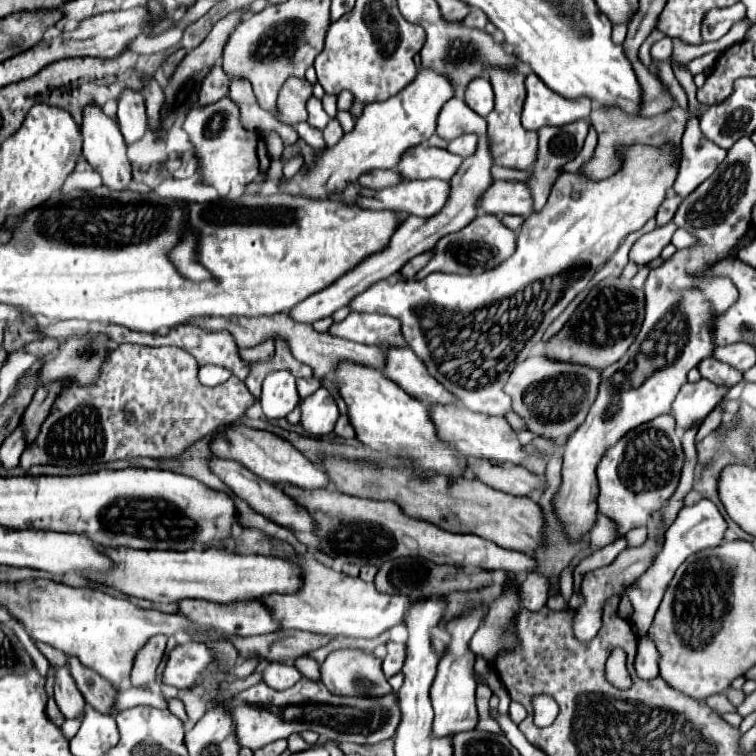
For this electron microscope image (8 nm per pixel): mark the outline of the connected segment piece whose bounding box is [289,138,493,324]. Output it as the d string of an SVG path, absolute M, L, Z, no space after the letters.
M481 138L479 140L479 148L477 148L477 154L463 160L461 168L457 170L457 176L453 176L453 180L449 182L451 184L451 190L449 190L449 204L445 204L445 208L437 214L437 216L429 216L429 218L417 218L415 216L409 216L401 226L399 230L393 234L391 238L391 244L389 248L385 248L383 252L377 252L373 256L369 256L367 260L363 260L357 268L349 270L345 276L341 276L337 282L333 282L331 286L327 286L325 290L309 296L307 300L299 302L291 312L289 312L289 318L293 318L295 322L299 324L313 324L315 320L321 320L321 318L327 318L331 316L335 310L347 306L353 296L365 292L371 284L379 282L379 280L385 280L389 276L393 276L395 272L399 272L403 268L403 264L407 264L413 256L417 256L419 252L427 252L431 250L437 240L441 240L441 236L447 236L449 232L459 232L461 228L465 228L465 224L469 224L475 214L477 214L477 200L479 196L489 188L489 184L493 182L491 178L491 166L493 166L493 160L491 160L491 154L489 154L489 142L487 138Z

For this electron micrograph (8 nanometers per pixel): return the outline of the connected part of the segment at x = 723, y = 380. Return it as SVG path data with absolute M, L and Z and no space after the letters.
M705 358L701 360L701 364L697 366L699 374L715 384L723 384L723 386L733 386L735 382L741 382L743 380L743 372L737 372L737 368L725 364L725 362L717 362L717 360L711 360Z

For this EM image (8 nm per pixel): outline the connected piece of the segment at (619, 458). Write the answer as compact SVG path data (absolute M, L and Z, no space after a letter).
M663 414L663 416L657 416L655 420L647 422L647 424L641 424L639 428L631 430L629 434L625 434L603 458L599 470L597 470L597 476L599 476L599 498L597 498L597 504L599 504L599 512L609 516L617 528L619 528L619 534L625 536L631 528L637 528L637 526L643 526L647 524L649 516L659 510L675 492L677 484L679 484L679 476L681 476L681 470L683 470L683 448L681 448L681 438L677 436L677 430L675 430L675 420L671 414Z

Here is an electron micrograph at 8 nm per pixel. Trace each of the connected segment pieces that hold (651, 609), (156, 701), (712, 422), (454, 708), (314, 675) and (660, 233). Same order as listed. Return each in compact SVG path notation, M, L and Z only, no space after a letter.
M699 500L697 504L693 506L683 506L677 514L677 518L673 520L673 524L665 530L665 544L663 544L663 550L657 554L653 566L641 574L633 584L627 584L625 586L625 596L631 600L633 604L633 616L631 616L631 624L633 624L633 630L637 636L645 636L651 622L653 622L653 616L663 600L663 594L665 594L665 588L669 586L669 580L673 578L675 570L685 562L685 558L689 558L693 552L699 552L699 550L705 550L705 548L713 548L713 546L719 546L723 542L723 534L727 530L727 522L723 520L719 508L709 502L709 500Z
M131 688L127 692L119 692L117 700L115 700L115 712L121 712L125 708L133 708L133 706L155 706L155 708L167 708L167 700L163 698L163 694L155 694L149 688Z
M719 404L717 410L713 410L713 412L703 420L703 424L701 424L701 428L699 428L699 434L697 434L697 442L703 440L711 430L715 430L715 426L721 422L721 416L723 416L723 412L721 412L721 404Z
M469 608L455 620L447 624L447 634L449 634L449 644L445 654L441 656L441 664L437 664L437 676L431 686L431 700L433 700L433 710L435 710L435 720L433 720L433 732L437 736L447 736L453 732L465 732L477 728L477 706L475 706L475 654L469 650L469 640L473 632L481 626L481 620L485 616L483 608Z
M301 656L301 660L295 660L295 666L309 680L319 680L321 678L319 676L319 664L309 656Z
M669 222L667 226L655 228L653 232L641 236L641 238L633 244L633 248L631 248L631 252L629 252L629 258L631 258L635 264L639 264L639 266L649 264L651 260L659 258L661 250L671 242L671 236L673 236L675 230L677 230L677 226L675 226L673 222Z

